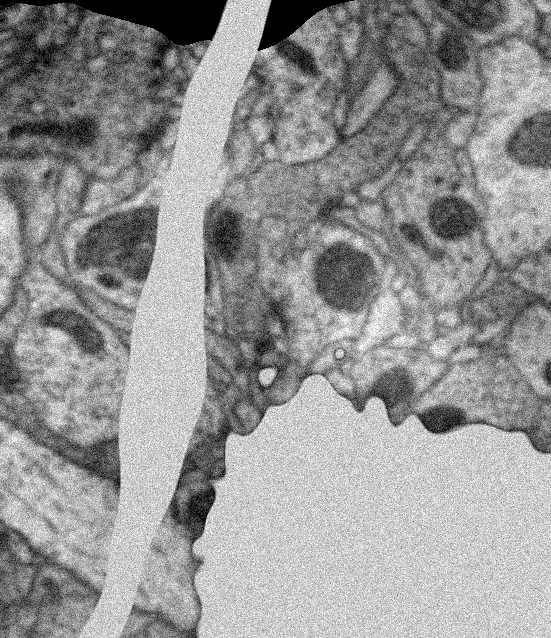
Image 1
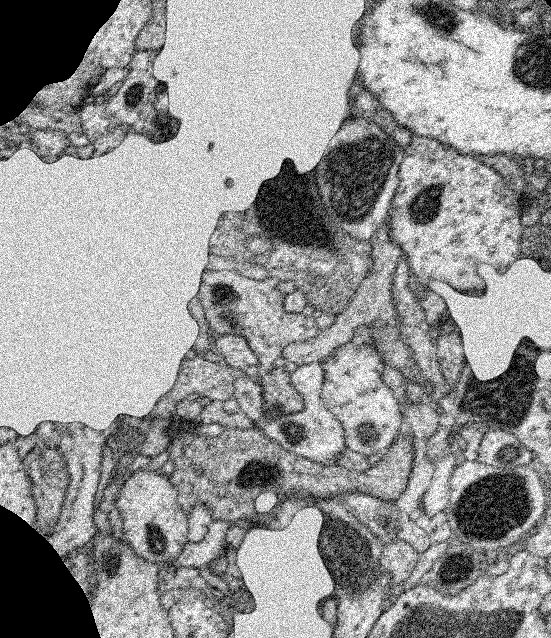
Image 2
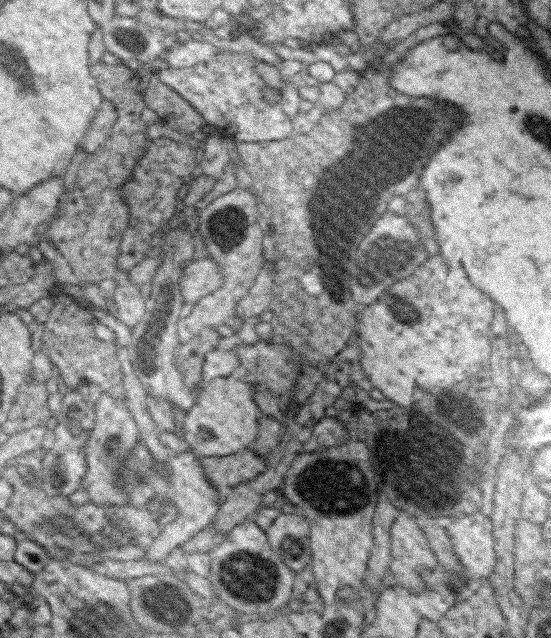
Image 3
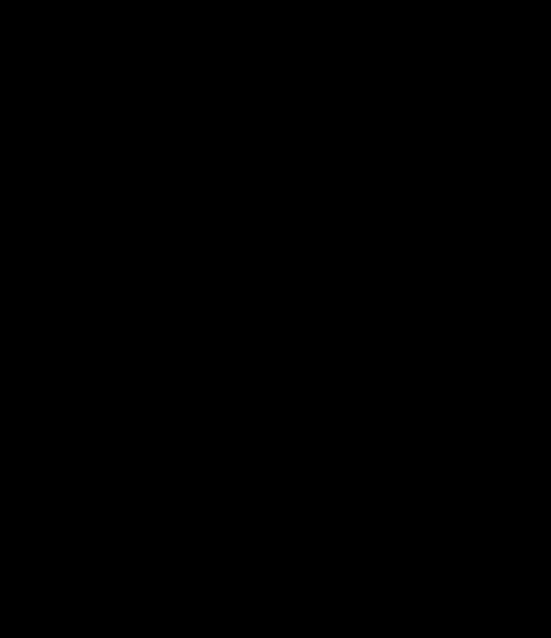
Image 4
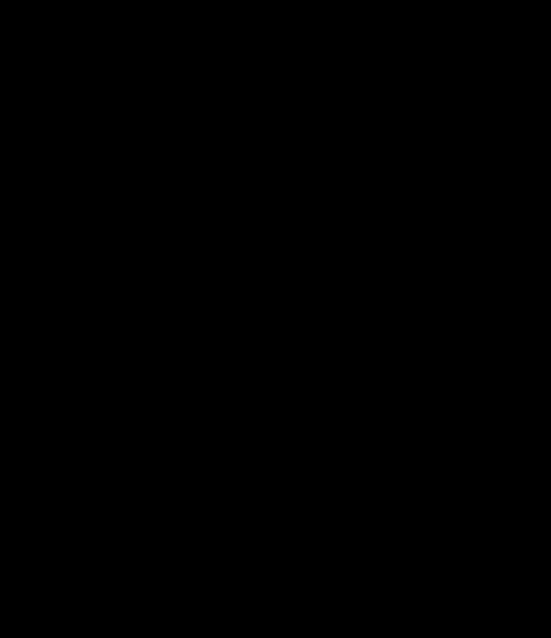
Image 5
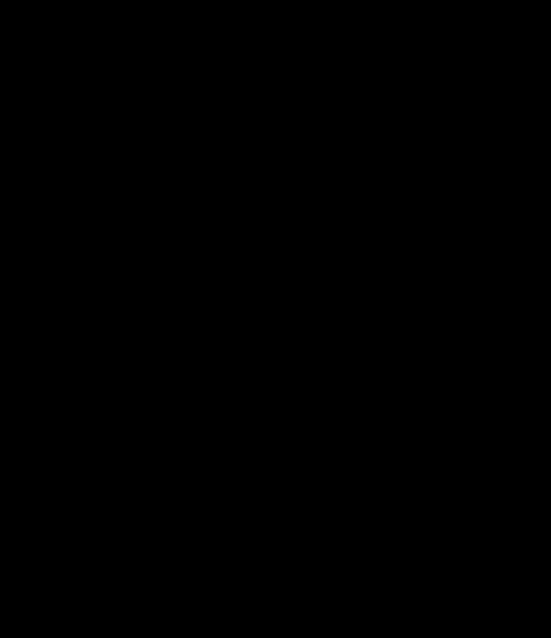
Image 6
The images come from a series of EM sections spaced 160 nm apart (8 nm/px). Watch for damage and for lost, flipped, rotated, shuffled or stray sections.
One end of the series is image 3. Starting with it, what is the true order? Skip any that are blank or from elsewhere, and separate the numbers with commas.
3, 2, 1

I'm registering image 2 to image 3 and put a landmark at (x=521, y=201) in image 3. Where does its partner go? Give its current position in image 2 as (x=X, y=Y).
(x=439, y=77)

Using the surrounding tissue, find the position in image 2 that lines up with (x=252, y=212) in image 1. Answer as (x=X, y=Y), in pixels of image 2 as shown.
(x=254, y=215)

